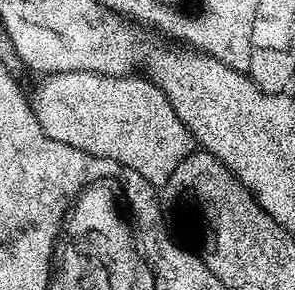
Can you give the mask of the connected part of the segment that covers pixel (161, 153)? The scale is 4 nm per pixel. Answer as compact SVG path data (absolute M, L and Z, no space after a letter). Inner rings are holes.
M53 72L44 75L40 80L43 81L36 86L35 93L30 93L29 96L31 109L45 135L49 138L53 138L57 142L65 142L65 146L77 146L77 150L85 150L85 154L109 158L113 162L117 162L129 170L137 170L137 174L141 174L141 178L145 178L145 182L149 182L156 186L166 185L169 174L173 174L175 167L177 167L177 165L179 165L193 150L191 131L181 122L181 118L177 118L173 106L161 102L159 87L153 83L153 81L144 78L142 75L128 74L125 76L102 76L96 72Z

